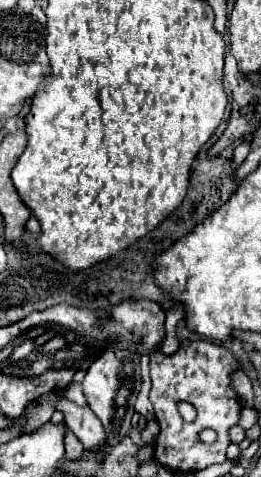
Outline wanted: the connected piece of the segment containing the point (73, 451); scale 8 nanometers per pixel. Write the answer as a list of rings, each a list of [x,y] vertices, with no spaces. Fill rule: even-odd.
[[[66,433],[66,439],[64,439],[64,445],[66,445],[66,459],[68,461],[78,461],[82,455],[84,455],[84,449],[82,449],[82,443],[74,437],[74,433]]]

